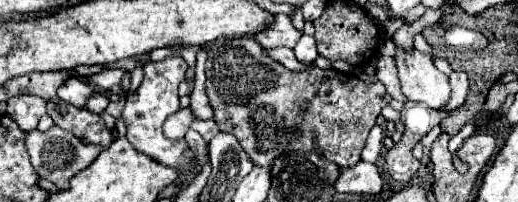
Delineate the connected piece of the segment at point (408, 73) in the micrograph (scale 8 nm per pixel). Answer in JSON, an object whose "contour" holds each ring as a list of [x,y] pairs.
{"contour":[[[401,52],[395,54],[397,70],[399,70],[399,82],[401,90],[407,96],[407,100],[423,102],[429,108],[443,108],[449,98],[449,82],[443,72],[439,72],[431,60],[431,56],[423,52]]]}

